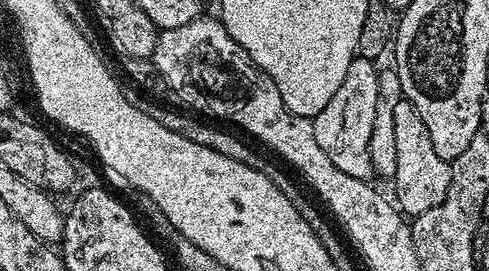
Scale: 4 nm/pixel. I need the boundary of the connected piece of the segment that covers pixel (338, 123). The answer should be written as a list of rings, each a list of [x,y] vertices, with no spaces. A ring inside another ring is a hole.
[[[356,55],[349,62],[349,71],[345,73],[337,94],[329,98],[329,106],[313,117],[313,134],[317,138],[317,146],[329,154],[329,162],[337,166],[337,170],[345,170],[345,174],[353,174],[353,178],[370,181],[373,176],[371,159],[369,158],[369,138],[373,138],[373,118],[377,118],[377,82],[379,81],[379,68],[376,61]]]

